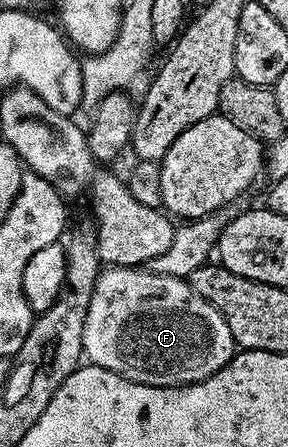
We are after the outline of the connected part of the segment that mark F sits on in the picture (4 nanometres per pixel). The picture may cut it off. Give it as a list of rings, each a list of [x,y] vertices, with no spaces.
[[[109,266],[102,269],[101,275],[95,280],[95,292],[91,292],[91,304],[87,304],[87,320],[83,324],[81,348],[84,357],[92,365],[107,368],[111,372],[123,376],[129,382],[138,382],[148,386],[190,386],[196,382],[202,382],[223,369],[233,359],[235,353],[235,343],[231,336],[231,328],[227,328],[227,320],[223,320],[220,312],[210,302],[203,300],[203,296],[199,296],[199,292],[195,292],[195,288],[191,288],[186,279],[176,278],[170,274],[157,274],[148,268],[136,266]]]

